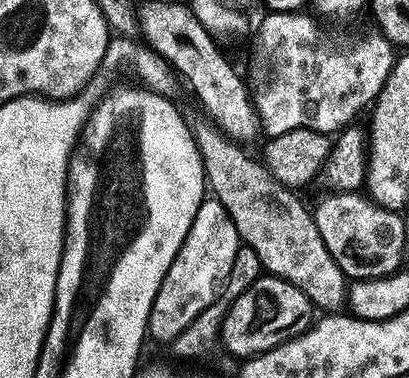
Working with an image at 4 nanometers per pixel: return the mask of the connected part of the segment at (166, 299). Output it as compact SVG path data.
M217 200L203 201L184 237L186 243L182 251L177 251L174 263L165 271L166 279L150 310L148 334L151 339L160 334L164 340L174 340L185 334L206 313L206 302L209 302L212 293L219 292L221 282L223 285L229 279L236 264L240 249L238 230L224 204Z

